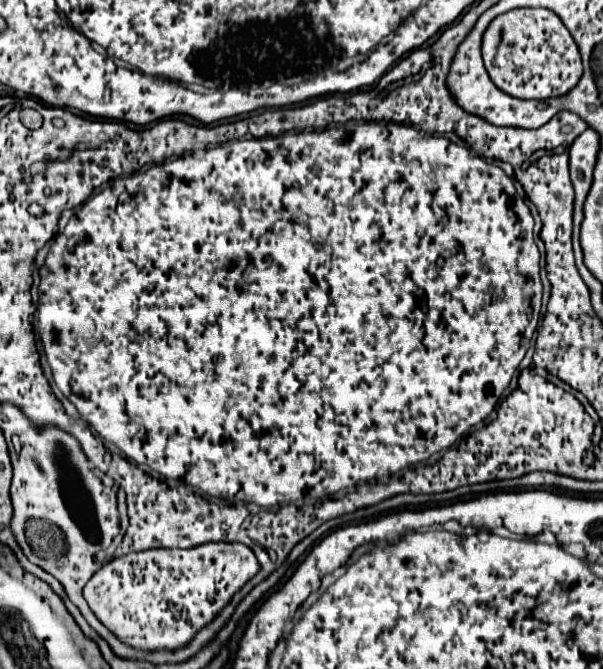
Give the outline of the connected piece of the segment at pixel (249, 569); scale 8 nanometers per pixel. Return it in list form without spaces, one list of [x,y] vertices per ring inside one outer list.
[[[211,542],[187,550],[143,550],[129,552],[121,558],[107,562],[83,588],[83,596],[99,618],[123,644],[135,650],[179,650],[187,646],[199,630],[209,626],[225,608],[229,598],[235,596],[257,572],[261,570],[253,550],[239,542]]]

